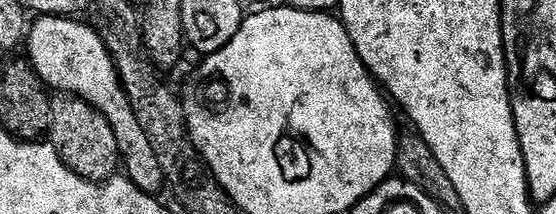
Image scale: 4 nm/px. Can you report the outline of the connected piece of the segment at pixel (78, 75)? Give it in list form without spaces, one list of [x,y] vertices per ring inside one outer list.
[[[43,16],[34,21],[27,32],[27,59],[42,84],[54,93],[77,96],[104,114],[107,122],[111,122],[111,130],[115,130],[115,142],[119,142],[124,175],[139,191],[160,193],[160,188],[164,189],[167,184],[163,166],[159,166],[159,158],[155,158],[151,142],[147,134],[143,134],[139,118],[135,118],[135,110],[117,75],[113,55],[107,50],[101,35],[93,29],[92,23],[80,24],[77,18]]]

